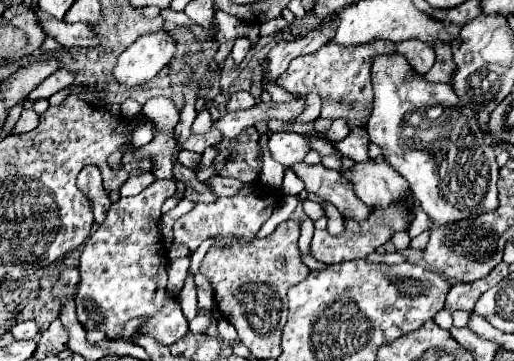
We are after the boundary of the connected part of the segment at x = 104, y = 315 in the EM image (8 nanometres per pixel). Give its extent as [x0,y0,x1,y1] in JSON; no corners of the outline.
[76,179,189,345]

